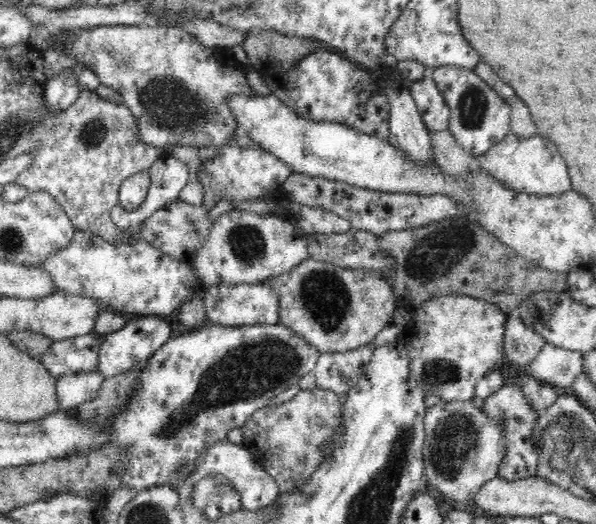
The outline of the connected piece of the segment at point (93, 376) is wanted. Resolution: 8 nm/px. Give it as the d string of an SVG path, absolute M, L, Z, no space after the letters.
M98 370L59 376L59 398L60 403L64 403L64 410L76 408L84 402L98 398L106 380L107 378Z

